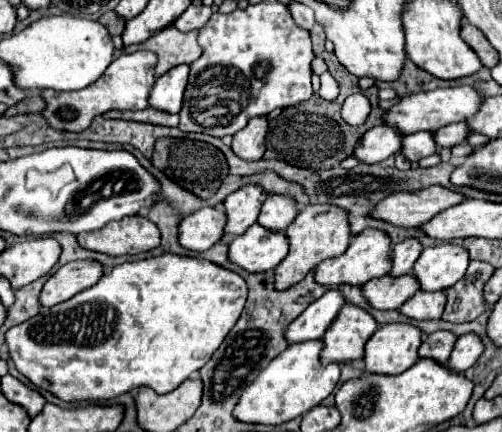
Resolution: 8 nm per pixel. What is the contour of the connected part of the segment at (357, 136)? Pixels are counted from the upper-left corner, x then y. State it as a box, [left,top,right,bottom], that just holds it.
[263,24,383,170]

